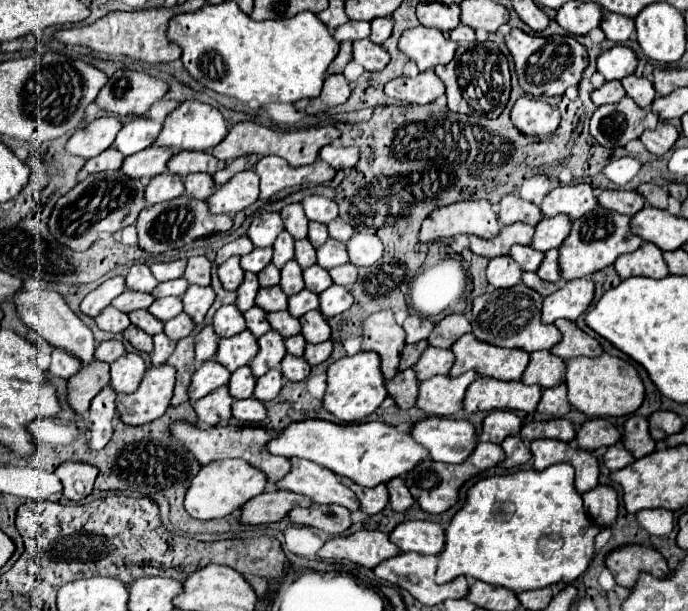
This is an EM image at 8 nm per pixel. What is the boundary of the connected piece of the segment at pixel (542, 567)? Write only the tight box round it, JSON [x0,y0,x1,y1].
[436,464,598,592]

